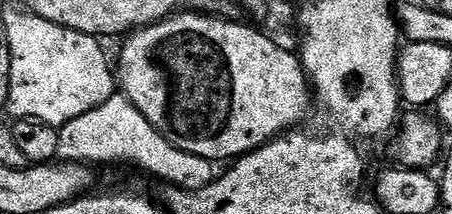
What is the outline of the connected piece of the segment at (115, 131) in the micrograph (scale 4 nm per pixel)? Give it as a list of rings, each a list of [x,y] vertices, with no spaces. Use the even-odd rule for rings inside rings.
[[[116,95],[108,99],[108,103],[100,103],[100,107],[84,111],[84,115],[60,126],[58,134],[59,162],[75,161],[77,165],[99,167],[98,165],[114,165],[117,161],[127,161],[146,173],[163,177],[170,185],[190,185],[186,187],[211,185],[216,176],[215,162],[200,155],[192,155],[179,145],[173,145],[159,129],[148,123],[144,115],[140,115],[140,111],[125,95]]]

